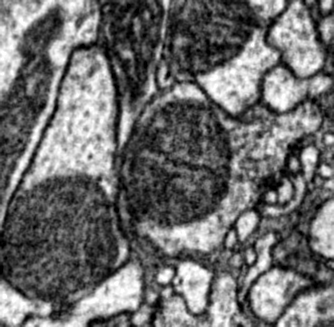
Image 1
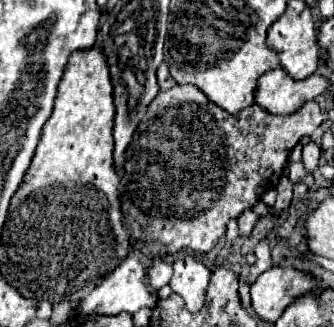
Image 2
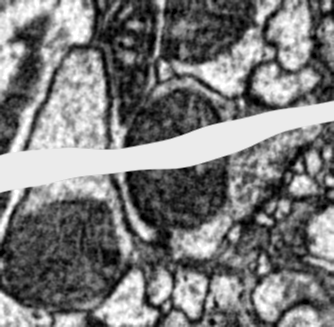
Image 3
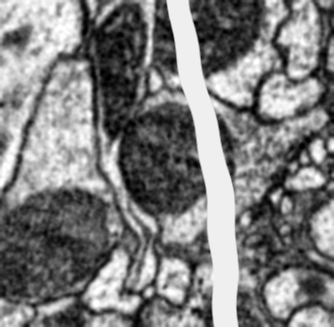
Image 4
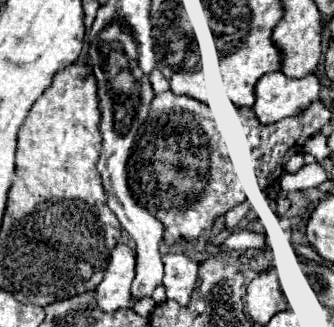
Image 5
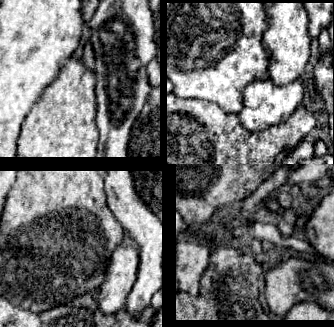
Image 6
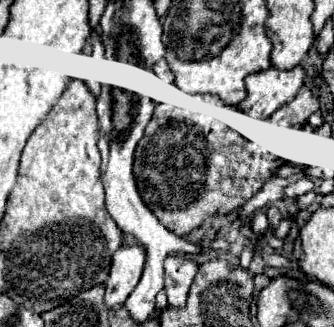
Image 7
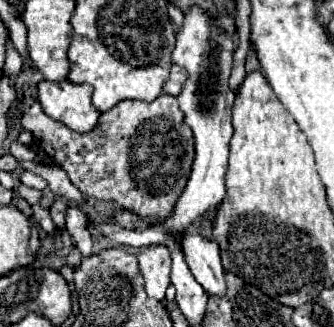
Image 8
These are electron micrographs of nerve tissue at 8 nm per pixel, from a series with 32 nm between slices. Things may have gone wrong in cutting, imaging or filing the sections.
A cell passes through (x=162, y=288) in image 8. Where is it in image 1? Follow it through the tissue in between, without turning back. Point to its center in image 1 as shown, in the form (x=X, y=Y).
(x=192, y=281)

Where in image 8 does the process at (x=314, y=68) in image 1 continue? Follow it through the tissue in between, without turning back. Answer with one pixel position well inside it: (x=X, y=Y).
(x=47, y=16)

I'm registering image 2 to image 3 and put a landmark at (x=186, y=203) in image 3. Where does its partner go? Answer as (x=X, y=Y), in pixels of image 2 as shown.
(x=184, y=191)

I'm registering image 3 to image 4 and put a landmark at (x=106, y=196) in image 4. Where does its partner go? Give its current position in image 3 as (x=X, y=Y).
(x=114, y=206)

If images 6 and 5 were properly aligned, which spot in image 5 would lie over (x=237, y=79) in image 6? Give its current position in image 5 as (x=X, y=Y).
(x=246, y=74)

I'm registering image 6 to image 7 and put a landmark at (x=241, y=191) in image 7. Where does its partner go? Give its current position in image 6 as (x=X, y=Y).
(x=251, y=178)

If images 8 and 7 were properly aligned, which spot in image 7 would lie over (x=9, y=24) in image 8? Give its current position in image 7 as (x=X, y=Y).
(x=328, y=13)

